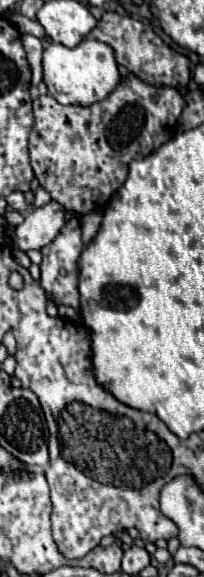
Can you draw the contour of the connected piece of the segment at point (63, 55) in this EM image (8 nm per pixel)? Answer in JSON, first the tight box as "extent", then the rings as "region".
{"extent":[44,39,120,105],"region":[[[84,39],[78,47],[68,49],[60,43],[50,43],[44,49],[44,81],[50,95],[64,105],[92,105],[106,99],[120,81],[114,49],[98,39]]]}

